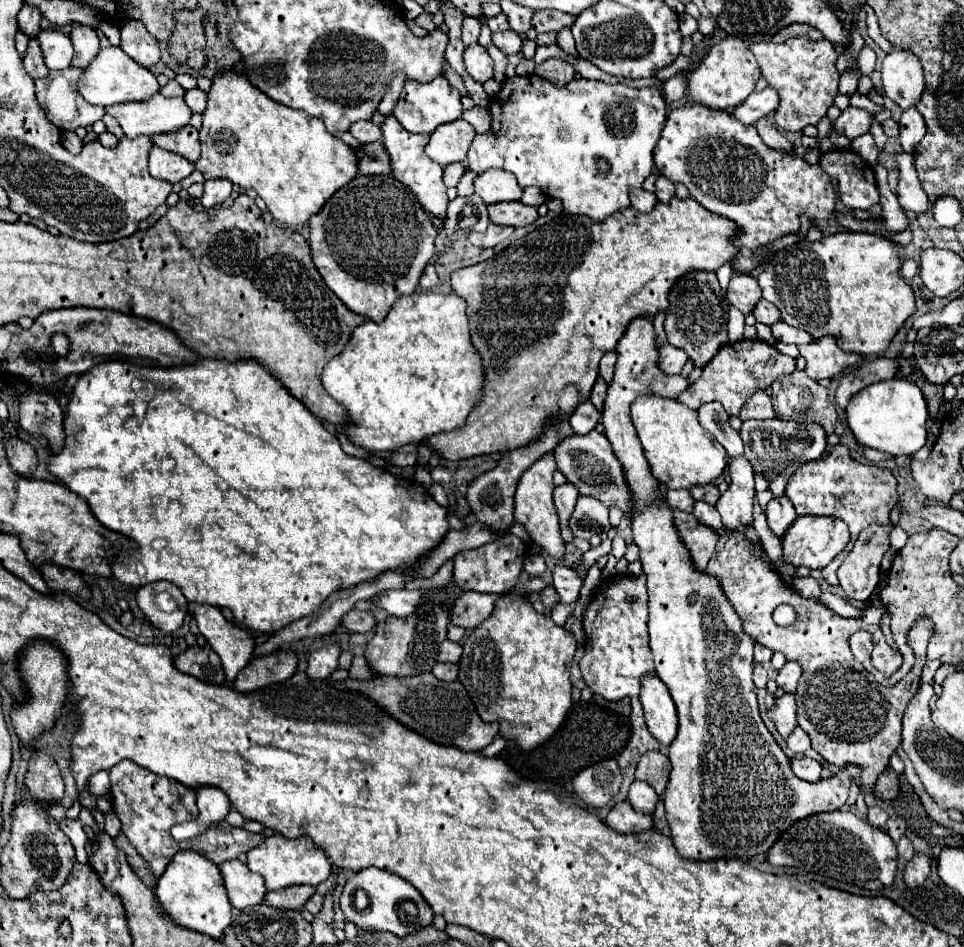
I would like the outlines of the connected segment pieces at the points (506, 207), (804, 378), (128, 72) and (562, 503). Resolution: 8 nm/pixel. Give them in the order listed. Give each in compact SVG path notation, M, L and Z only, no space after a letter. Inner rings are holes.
M501 202L489 206L489 220L501 226L525 226L537 220L539 214L533 206L525 206L523 202Z
M795 370L777 380L775 416L781 420L815 422L833 434L837 422L837 408L827 396L827 388L811 380L805 372Z
M109 46L105 50L99 50L97 58L91 60L91 64L85 68L85 76L81 76L81 96L99 106L111 106L117 102L133 102L133 100L147 100L155 92L159 92L157 78L151 74L151 70L139 66L135 60L131 60L121 46Z
M565 482L561 486L555 486L555 490L553 490L555 508L557 508L557 514L559 514L559 520L561 520L561 536L563 536L565 542L571 542L571 538L573 538L573 532L569 528L569 516L575 508L577 496L579 496L577 488L569 482Z

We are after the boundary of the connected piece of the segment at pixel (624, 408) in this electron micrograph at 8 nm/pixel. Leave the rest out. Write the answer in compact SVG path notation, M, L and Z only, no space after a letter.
M635 318L623 338L617 344L617 364L615 378L609 384L607 400L603 408L601 422L605 424L605 436L609 438L615 456L625 468L625 478L633 490L633 500L637 502L639 512L631 518L633 540L641 550L643 574L647 578L647 596L649 596L649 646L653 652L653 662L659 678L667 684L673 702L677 706L679 732L669 746L671 776L667 790L663 794L665 816L669 820L671 838L681 856L691 860L713 860L713 858L739 858L749 860L755 854L765 854L797 820L813 816L817 812L839 810L849 792L849 784L859 772L859 768L843 768L837 776L819 782L805 782L793 776L785 752L775 742L773 734L763 724L757 710L757 692L751 680L753 676L753 644L743 628L737 612L725 598L719 582L705 572L697 572L689 560L689 552L681 544L675 526L671 508L663 506L663 496L659 492L659 482L653 478L649 464L643 456L643 448L633 430L629 408L633 400L641 394L657 394L663 398L679 396L689 384L681 376L665 376L657 368L657 346L653 322L647 318Z

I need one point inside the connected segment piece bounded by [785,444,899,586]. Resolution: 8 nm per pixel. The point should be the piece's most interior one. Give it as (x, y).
(839, 486)

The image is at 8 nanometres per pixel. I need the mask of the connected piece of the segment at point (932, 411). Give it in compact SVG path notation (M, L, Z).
M917 378L917 386L921 388L925 400L927 400L927 408L929 408L929 418L933 420L939 412L939 406L943 404L943 386L935 386L929 384L925 378Z

